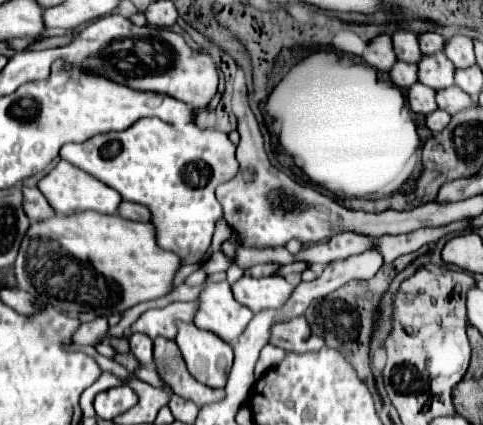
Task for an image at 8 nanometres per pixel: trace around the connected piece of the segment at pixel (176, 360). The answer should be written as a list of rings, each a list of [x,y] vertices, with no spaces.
[[[168,338],[154,340],[154,364],[160,378],[172,388],[174,394],[192,400],[198,408],[224,398],[224,390],[204,386],[190,376],[174,340]]]

